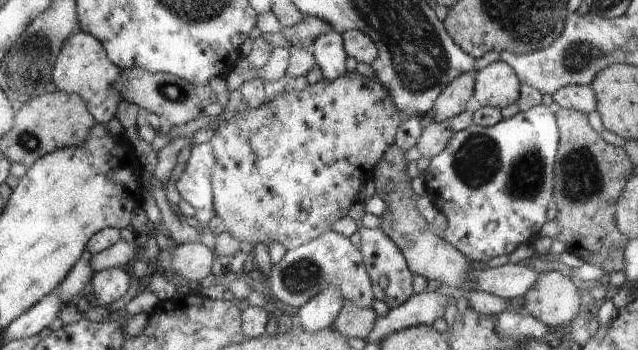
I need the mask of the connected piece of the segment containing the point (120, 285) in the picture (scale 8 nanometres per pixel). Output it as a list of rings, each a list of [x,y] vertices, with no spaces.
[[[121,268],[106,269],[96,272],[93,281],[95,295],[103,305],[109,305],[118,299],[121,299],[129,287],[131,287],[131,277],[127,271]]]

